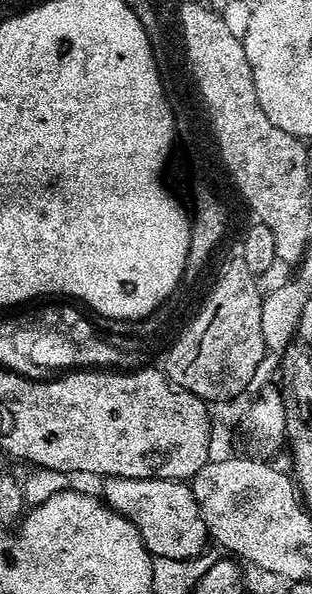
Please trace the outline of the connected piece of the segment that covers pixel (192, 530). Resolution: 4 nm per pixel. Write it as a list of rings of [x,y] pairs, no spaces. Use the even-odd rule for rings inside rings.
[[[114,475],[102,483],[105,484],[99,490],[100,498],[112,511],[118,511],[137,526],[150,556],[193,559],[206,550],[205,522],[188,482],[173,477]]]

